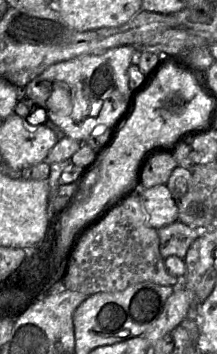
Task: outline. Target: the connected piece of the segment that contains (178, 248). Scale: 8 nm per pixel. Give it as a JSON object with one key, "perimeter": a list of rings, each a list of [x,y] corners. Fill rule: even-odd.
{"perimeter":[[[179,220],[156,230],[163,258],[175,255],[184,259],[191,244],[201,234],[201,230],[191,228]]]}

